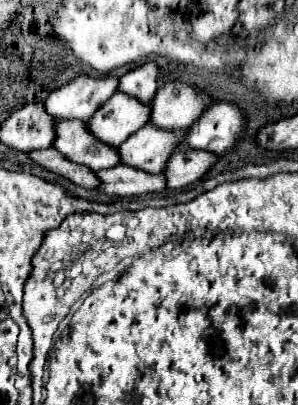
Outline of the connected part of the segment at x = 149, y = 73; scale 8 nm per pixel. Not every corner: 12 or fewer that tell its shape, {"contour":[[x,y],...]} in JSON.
{"contour":[[146,62],[120,78],[120,90],[150,102],[160,88],[160,68]]}

